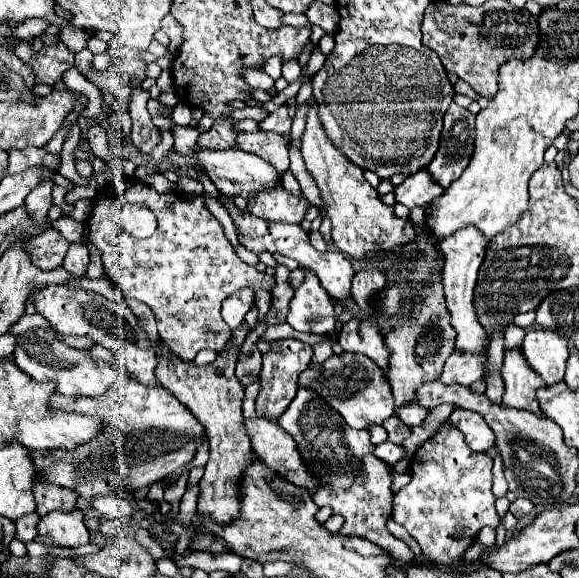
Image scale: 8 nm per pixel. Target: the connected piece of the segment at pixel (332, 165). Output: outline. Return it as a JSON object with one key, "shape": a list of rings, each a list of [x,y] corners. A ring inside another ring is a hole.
{"shape":[[[312,100],[308,108],[308,118],[306,118],[306,130],[302,134],[302,158],[306,162],[308,172],[316,180],[322,198],[326,202],[324,216],[332,220],[332,240],[338,246],[340,252],[350,256],[352,260],[362,260],[368,262],[372,260],[376,248],[386,248],[384,256],[402,262],[416,262],[418,256],[412,256],[412,260],[400,260],[392,248],[400,248],[400,244],[412,244],[416,246],[416,232],[414,226],[402,218],[398,218],[392,212],[392,206],[386,206],[380,202],[378,192],[366,182],[364,172],[356,168],[332,142],[328,140],[320,120],[318,120],[318,104]]]}

